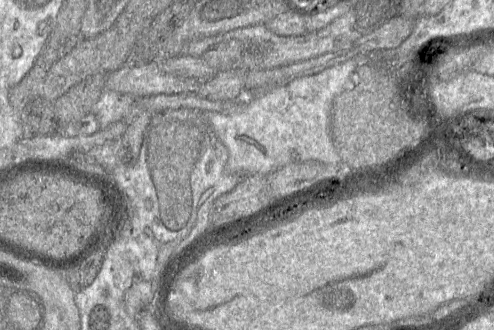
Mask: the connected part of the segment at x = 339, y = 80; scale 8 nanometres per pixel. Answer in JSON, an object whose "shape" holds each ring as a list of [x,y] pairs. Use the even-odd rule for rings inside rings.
{"shape":[[[353,57],[343,63],[334,65],[332,67],[329,67],[319,73],[316,74],[312,74],[312,75],[307,75],[307,76],[301,76],[298,77],[294,80],[292,80],[291,82],[289,82],[287,85],[282,85],[282,86],[278,86],[278,87],[274,87],[274,88],[270,88],[268,90],[265,90],[263,92],[255,92],[256,94],[253,95],[253,97],[251,97],[249,100],[247,100],[245,103],[243,103],[243,107],[240,107],[240,110],[237,110],[235,113],[218,113],[218,112],[203,112],[205,115],[205,121],[208,122],[208,124],[211,126],[211,128],[213,129],[213,131],[215,132],[215,134],[217,135],[217,137],[219,138],[219,140],[224,144],[224,146],[227,148],[228,150],[228,161],[227,161],[227,171],[232,173],[232,174],[236,174],[236,175],[241,175],[242,177],[244,176],[248,176],[248,175],[269,175],[270,173],[288,165],[291,163],[295,163],[295,162],[306,162],[306,161],[317,161],[317,162],[321,162],[321,163],[325,163],[325,164],[340,164],[342,163],[342,160],[334,146],[333,143],[333,139],[332,139],[332,132],[331,132],[331,108],[332,108],[332,103],[333,100],[339,95],[341,94],[344,90],[348,90],[348,89],[353,89],[353,82],[352,82],[352,74],[354,73],[354,71],[359,67],[360,64],[371,64],[371,63],[361,63],[361,59],[362,57]]]}

